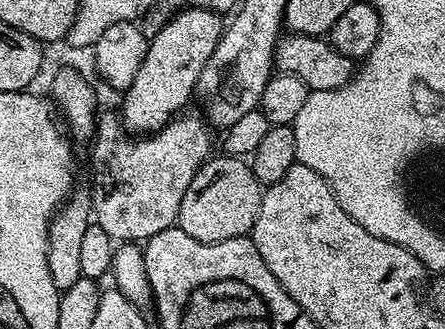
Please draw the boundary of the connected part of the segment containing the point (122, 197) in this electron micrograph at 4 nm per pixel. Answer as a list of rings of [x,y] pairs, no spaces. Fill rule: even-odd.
[[[107,111],[98,116],[91,146],[91,191],[89,198],[94,222],[109,237],[116,241],[146,241],[157,233],[176,226],[179,218],[181,197],[189,189],[189,181],[199,172],[201,164],[212,158],[211,132],[202,118],[195,115],[180,114],[163,126],[160,131],[136,138],[128,132],[118,114]]]

